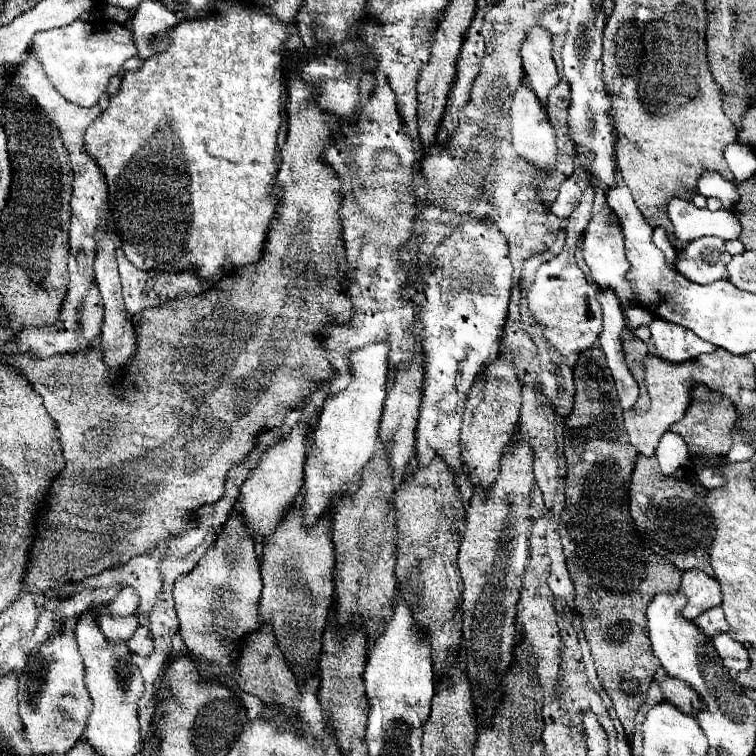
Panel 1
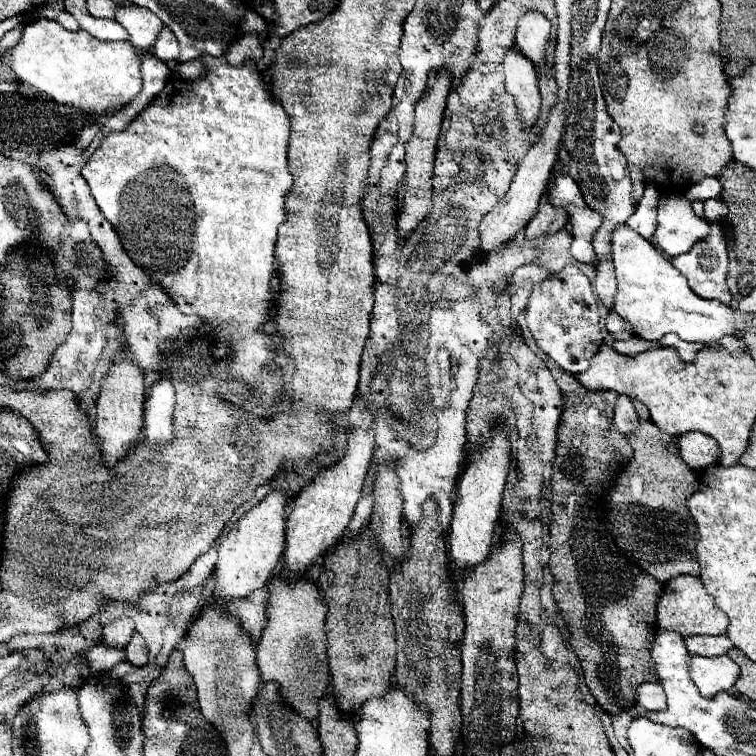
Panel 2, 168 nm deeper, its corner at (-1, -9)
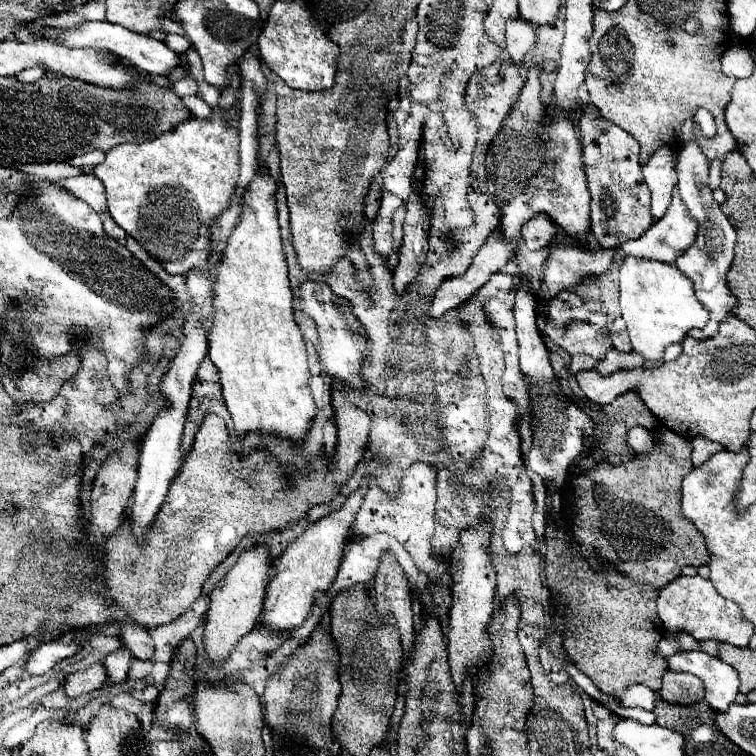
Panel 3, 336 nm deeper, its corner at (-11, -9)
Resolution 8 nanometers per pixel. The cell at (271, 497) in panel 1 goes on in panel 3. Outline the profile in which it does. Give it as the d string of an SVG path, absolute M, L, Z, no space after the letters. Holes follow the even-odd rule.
M255 544L239 552L235 566L211 592L205 626L205 648L215 664L221 664L229 656L231 648L241 640L241 636L245 636L257 624L263 610L263 594L267 590L267 578L271 576L271 568L273 562L267 562L267 544Z

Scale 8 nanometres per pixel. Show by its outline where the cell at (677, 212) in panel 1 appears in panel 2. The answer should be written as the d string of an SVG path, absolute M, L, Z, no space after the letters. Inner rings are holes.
M669 194L659 200L657 206L657 230L651 236L651 244L663 250L667 256L679 256L689 252L695 242L709 234L709 222L695 216L691 202L679 194Z

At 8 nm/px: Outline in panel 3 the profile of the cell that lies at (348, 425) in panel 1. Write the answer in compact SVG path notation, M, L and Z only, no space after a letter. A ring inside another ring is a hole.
M367 476L361 480L361 486L347 496L345 504L339 510L319 518L317 522L307 524L305 532L299 538L295 538L295 542L291 542L291 546L287 546L287 550L275 560L275 572L271 570L265 606L259 622L271 626L273 630L285 630L285 632L303 624L303 620L311 612L313 594L327 592L337 576L337 570L345 556L347 534L351 532L351 522L355 522L355 514L363 504L365 492L367 492Z

